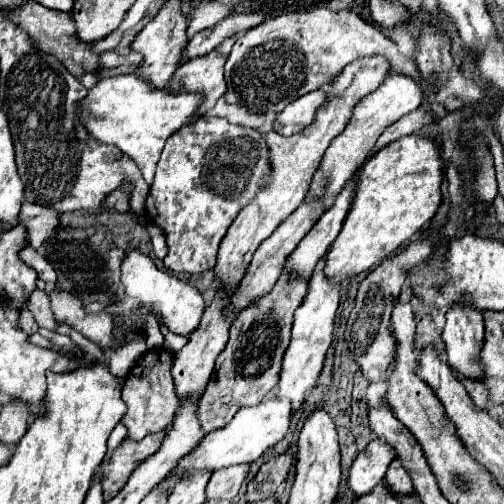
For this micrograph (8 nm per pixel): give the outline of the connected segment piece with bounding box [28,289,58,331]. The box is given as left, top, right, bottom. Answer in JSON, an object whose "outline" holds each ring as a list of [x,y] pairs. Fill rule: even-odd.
{"outline":[[[34,289],[28,303],[30,303],[28,309],[30,309],[30,313],[34,315],[34,319],[36,319],[36,323],[40,327],[44,327],[48,331],[54,331],[58,327],[56,321],[54,321],[54,315],[50,311],[50,299],[48,299],[48,295],[44,291]]]}

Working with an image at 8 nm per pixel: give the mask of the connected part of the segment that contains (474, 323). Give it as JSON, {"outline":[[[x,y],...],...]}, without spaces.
{"outline":[[[464,305],[452,307],[446,313],[442,339],[446,345],[448,365],[464,379],[482,381],[484,369],[480,363],[480,351],[484,345],[484,323],[480,311]]]}

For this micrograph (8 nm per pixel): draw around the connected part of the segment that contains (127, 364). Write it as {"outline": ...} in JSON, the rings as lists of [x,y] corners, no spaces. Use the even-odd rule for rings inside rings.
{"outline":[[[132,341],[132,343],[126,343],[122,345],[120,349],[112,351],[110,353],[110,363],[108,363],[108,369],[116,375],[116,377],[126,377],[126,373],[130,371],[130,367],[140,359],[140,355],[144,355],[148,351],[146,347],[146,341]]]}

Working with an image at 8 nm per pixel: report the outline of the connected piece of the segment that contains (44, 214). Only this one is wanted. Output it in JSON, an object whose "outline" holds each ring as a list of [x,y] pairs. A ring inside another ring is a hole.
{"outline":[[[24,203],[20,211],[20,223],[28,227],[30,247],[34,249],[40,249],[42,245],[46,245],[60,227],[58,213],[36,203]]]}

